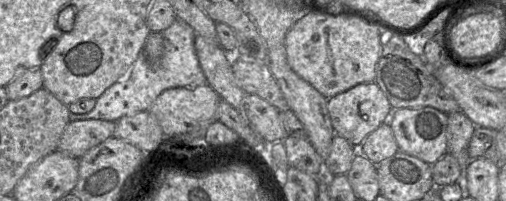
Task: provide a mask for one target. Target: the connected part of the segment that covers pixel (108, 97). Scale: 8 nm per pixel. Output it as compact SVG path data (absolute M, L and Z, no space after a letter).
M177 18L161 33L164 39L164 52L158 60L149 63L142 50L129 70L96 99L96 105L90 112L85 114L70 112L70 121L103 119L116 122L124 116L148 111L156 98L167 89L196 88L207 84L196 54L194 46L196 33L193 28Z

